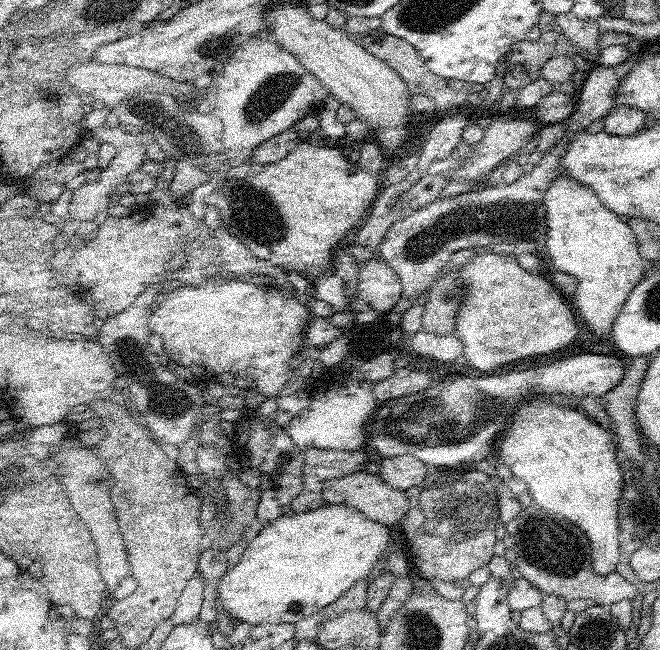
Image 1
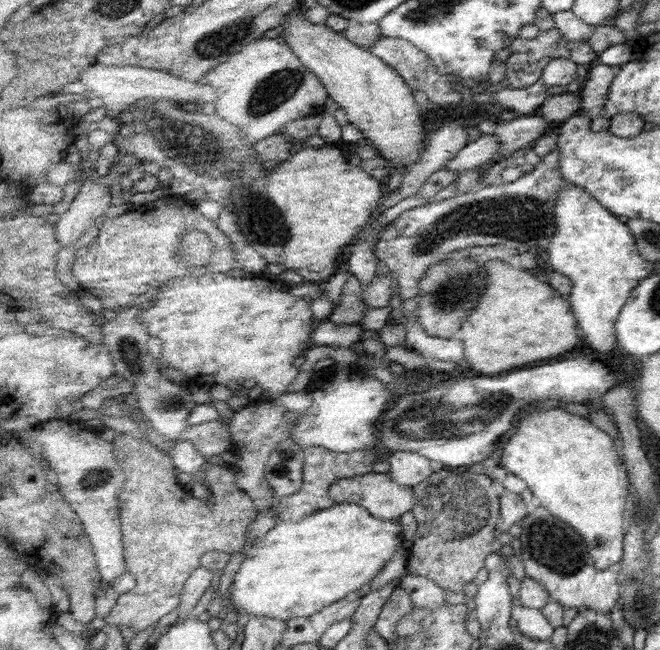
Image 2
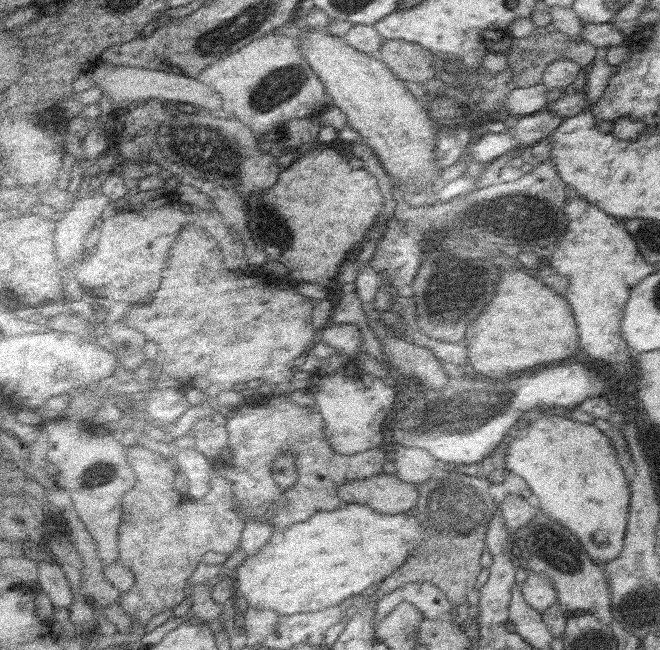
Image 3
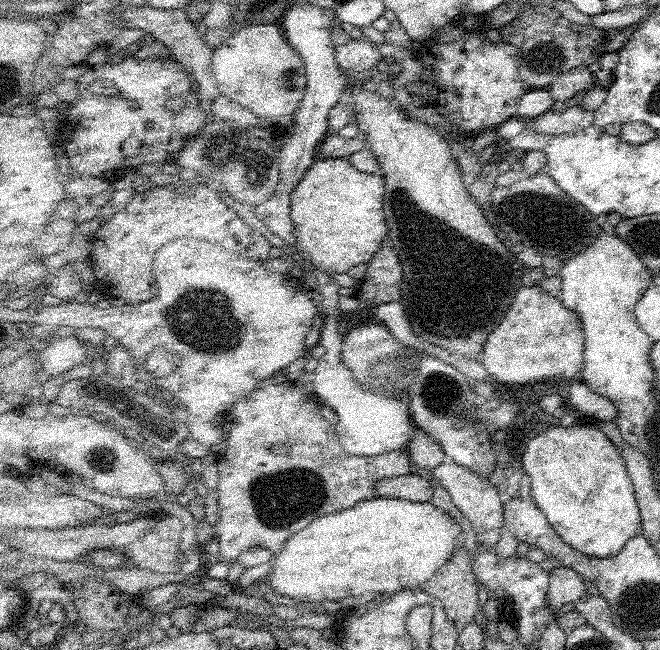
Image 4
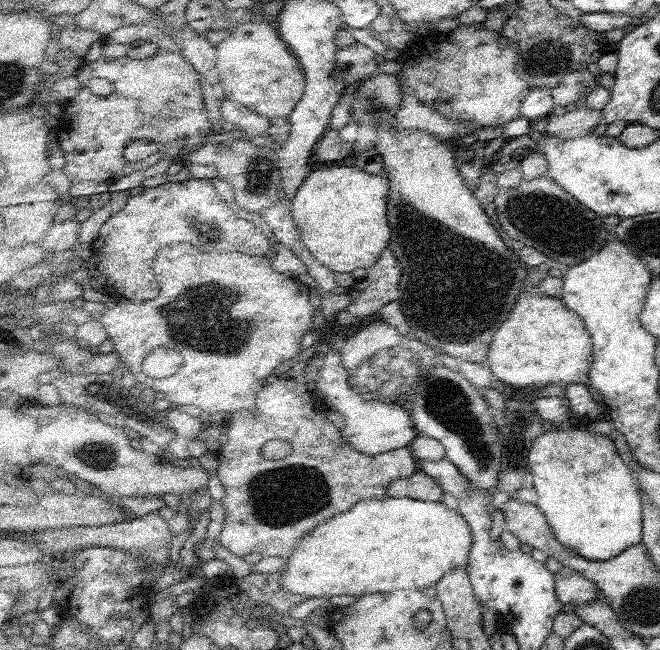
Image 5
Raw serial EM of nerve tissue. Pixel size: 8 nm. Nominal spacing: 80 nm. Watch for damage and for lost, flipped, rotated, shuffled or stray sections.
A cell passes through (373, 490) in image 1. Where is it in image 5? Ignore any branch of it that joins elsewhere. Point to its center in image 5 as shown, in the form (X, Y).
(423, 487)

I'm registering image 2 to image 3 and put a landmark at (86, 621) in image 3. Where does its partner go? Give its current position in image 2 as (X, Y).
(86, 621)

